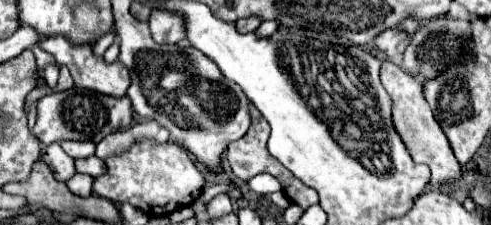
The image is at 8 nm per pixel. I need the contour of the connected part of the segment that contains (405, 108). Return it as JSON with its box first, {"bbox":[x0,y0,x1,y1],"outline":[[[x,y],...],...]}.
{"bbox":[380,61,462,187],"outline":[[[382,61],[380,67],[380,81],[386,89],[386,93],[392,97],[392,123],[394,129],[398,131],[398,135],[402,137],[406,149],[410,151],[414,163],[424,163],[430,167],[432,171],[432,179],[430,185],[432,187],[454,187],[458,183],[458,179],[462,177],[462,169],[460,163],[456,161],[450,143],[444,135],[444,131],[440,129],[438,121],[434,119],[434,113],[424,97],[424,85],[422,81],[416,81],[412,75],[408,75],[404,69],[400,69],[398,65],[390,63],[390,61]]]}

